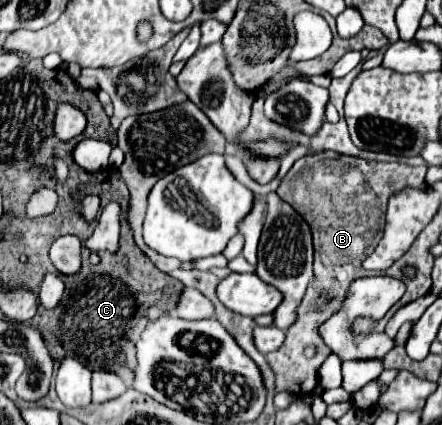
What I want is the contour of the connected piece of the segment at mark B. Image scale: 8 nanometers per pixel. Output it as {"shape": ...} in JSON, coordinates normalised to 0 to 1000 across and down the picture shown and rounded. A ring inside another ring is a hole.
{"shape":[[[719,358],[670,376],[656,405],[638,419],[624,456],[692,513],[710,551],[710,664],[701,668],[683,720],[674,720],[674,758],[665,758],[656,781],[647,781],[647,805],[629,828],[602,838],[624,875],[624,918],[688,932],[715,913],[719,866],[742,833],[738,809],[715,786],[715,767],[751,744],[769,720],[792,659],[828,649],[819,612],[864,560],[882,447],[905,447],[910,438],[959,442],[959,405],[959,391],[937,395],[896,381],[796,372],[765,358]],[[692,814],[710,814],[715,833],[706,842],[692,842]]]}

